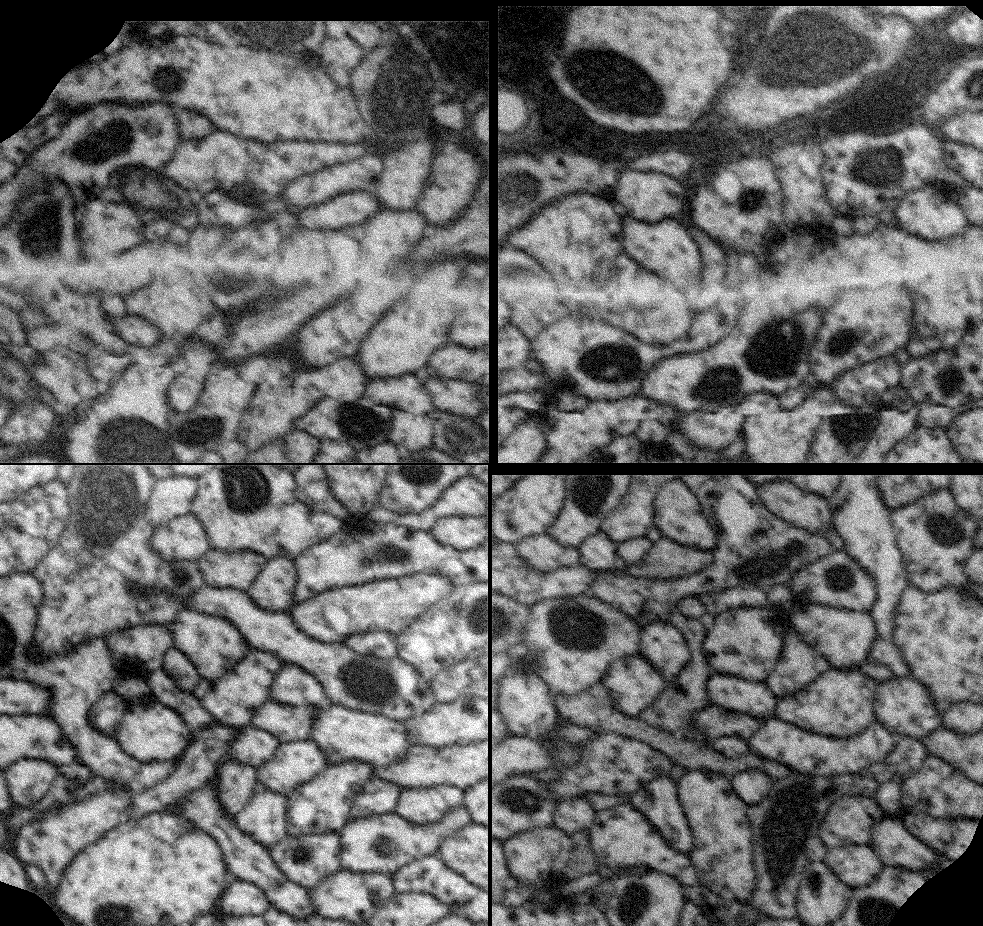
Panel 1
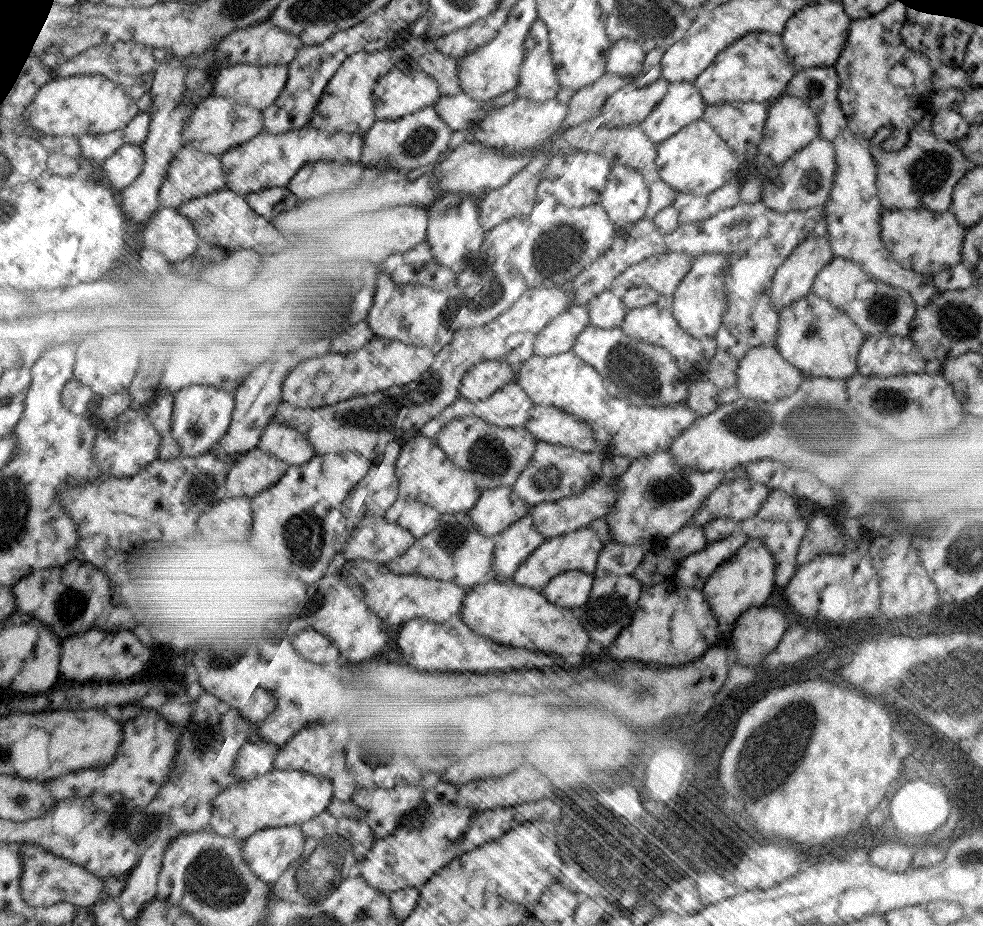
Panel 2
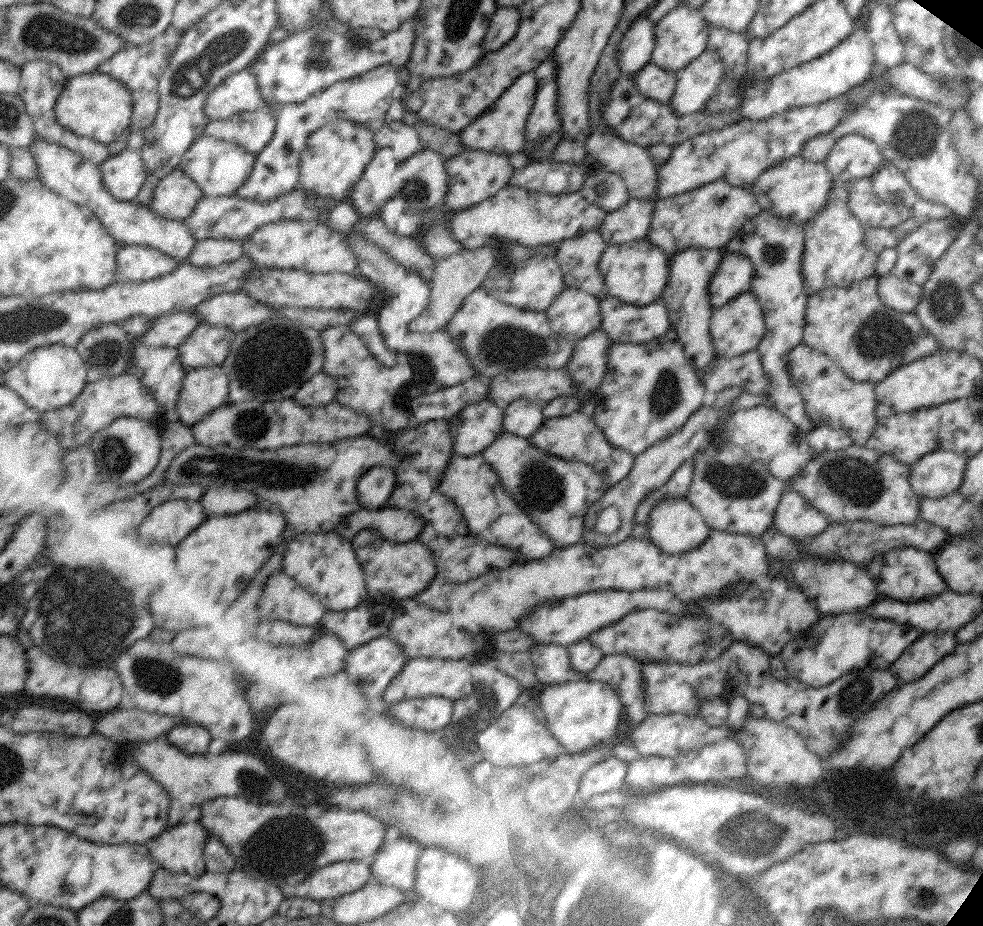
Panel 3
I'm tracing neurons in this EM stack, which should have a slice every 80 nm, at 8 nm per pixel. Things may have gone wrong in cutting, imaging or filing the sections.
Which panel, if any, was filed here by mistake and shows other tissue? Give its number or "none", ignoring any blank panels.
none

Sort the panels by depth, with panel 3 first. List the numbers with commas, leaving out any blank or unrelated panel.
3, 2, 1

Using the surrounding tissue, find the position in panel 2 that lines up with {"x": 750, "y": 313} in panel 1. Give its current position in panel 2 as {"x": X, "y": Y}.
{"x": 810, "y": 465}

